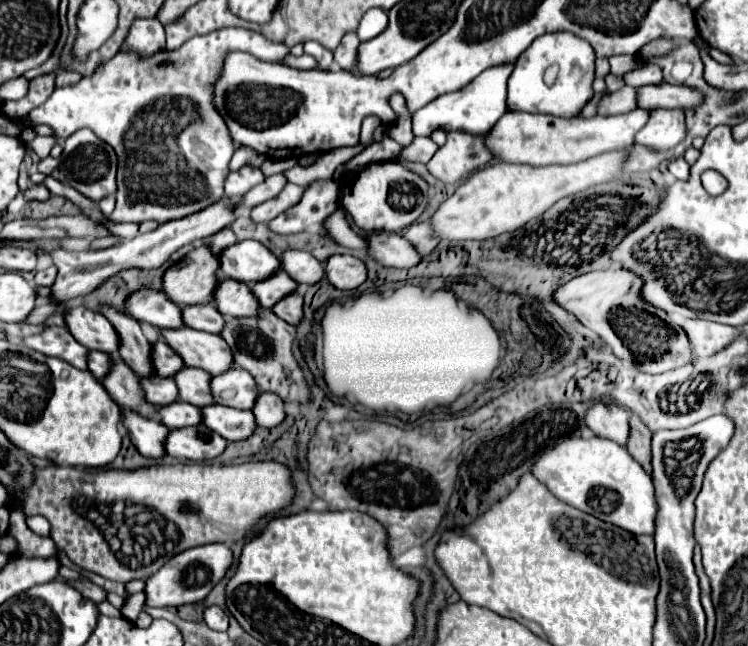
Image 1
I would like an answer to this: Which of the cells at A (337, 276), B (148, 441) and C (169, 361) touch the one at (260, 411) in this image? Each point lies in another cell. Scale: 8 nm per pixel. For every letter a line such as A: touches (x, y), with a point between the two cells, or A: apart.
A: apart
B: apart
C: apart

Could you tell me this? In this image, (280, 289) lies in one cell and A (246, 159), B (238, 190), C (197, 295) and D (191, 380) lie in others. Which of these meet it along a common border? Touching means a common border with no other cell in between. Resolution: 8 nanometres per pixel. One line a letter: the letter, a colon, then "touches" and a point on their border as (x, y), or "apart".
A: apart
B: apart
C: apart
D: apart

